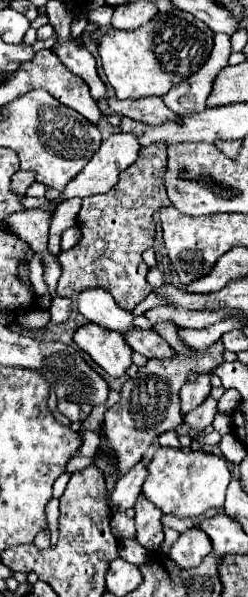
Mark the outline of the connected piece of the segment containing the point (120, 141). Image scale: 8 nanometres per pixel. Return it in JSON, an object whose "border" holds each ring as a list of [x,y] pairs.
{"border":[[[123,131],[111,135],[109,139],[105,139],[105,141],[101,143],[99,151],[93,155],[93,159],[85,165],[85,169],[65,187],[65,191],[63,191],[61,197],[55,201],[55,205],[61,203],[61,201],[65,201],[65,199],[69,199],[69,197],[89,197],[89,195],[99,195],[99,193],[111,191],[111,187],[117,183],[119,173],[125,171],[131,163],[137,161],[137,155],[139,155],[139,151],[141,151],[141,145],[137,143],[137,139],[139,139],[139,137],[137,137],[135,133],[123,133]]]}

